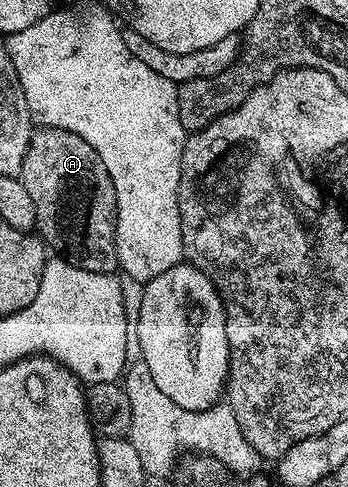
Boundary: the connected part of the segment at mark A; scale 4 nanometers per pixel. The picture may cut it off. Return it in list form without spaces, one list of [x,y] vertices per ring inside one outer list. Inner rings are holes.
[[[36,127],[18,175],[37,209],[35,228],[52,253],[87,271],[114,273],[119,268],[115,241],[117,194],[97,150],[69,130]]]

